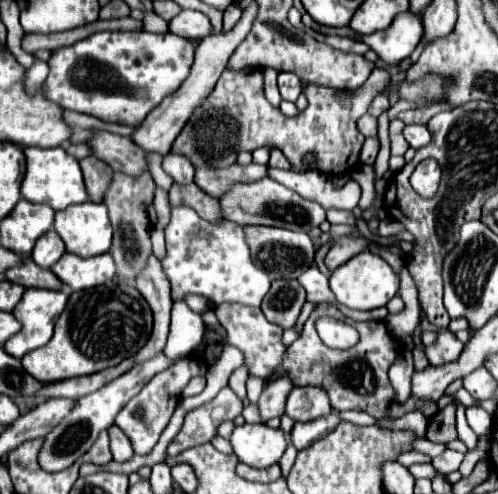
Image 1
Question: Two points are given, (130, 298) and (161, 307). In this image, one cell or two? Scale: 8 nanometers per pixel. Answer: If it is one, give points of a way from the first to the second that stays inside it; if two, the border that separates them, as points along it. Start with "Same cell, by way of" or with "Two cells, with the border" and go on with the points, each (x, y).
Two cells, with the border (134, 285), (149, 304), (153, 314), (153, 328), (149, 335), (149, 340), (137, 351), (134, 357)

